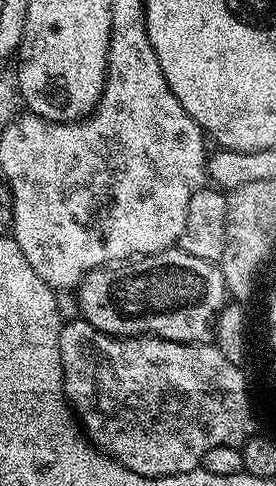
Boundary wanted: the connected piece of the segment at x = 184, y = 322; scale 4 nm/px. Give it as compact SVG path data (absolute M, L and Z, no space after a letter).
M179 247L164 249L148 257L131 259L113 267L94 269L77 285L78 311L81 320L111 337L163 337L169 341L206 343L211 340L219 313L228 301L221 268L213 261L205 261L186 254Z

